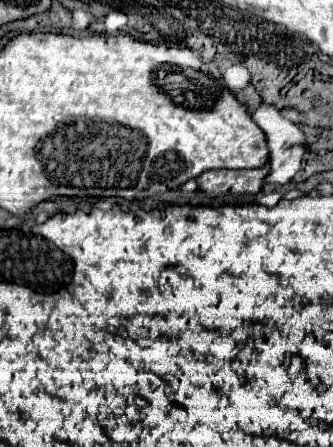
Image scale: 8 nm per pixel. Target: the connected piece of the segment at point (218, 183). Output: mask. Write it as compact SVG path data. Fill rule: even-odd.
M268 165L260 169L242 169L242 171L214 169L214 171L202 173L196 179L196 183L198 183L198 189L208 193L210 197L218 197L224 193L256 195L262 189L262 183L268 171L270 171Z

